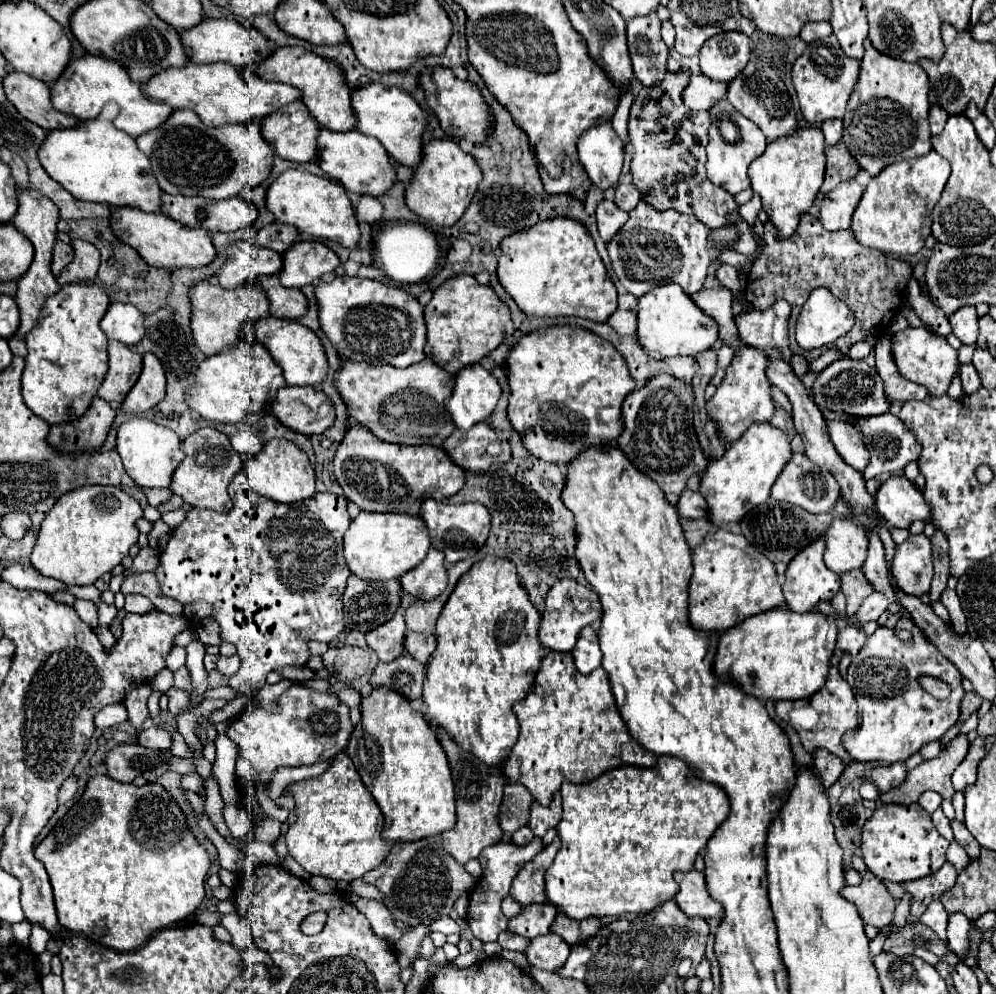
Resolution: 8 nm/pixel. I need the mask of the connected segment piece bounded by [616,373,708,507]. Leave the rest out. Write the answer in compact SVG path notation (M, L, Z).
M658 373L648 379L648 385L640 391L632 391L622 405L624 433L616 445L626 453L634 467L654 479L664 491L666 499L676 507L680 493L686 489L688 477L700 473L708 459L704 457L692 427L692 387L684 385L682 379Z

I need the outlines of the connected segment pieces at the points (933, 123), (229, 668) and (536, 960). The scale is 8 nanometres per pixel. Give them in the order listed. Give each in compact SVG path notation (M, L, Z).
M934 105L930 107L930 129L934 135L944 129L946 119L948 119L948 113L942 111L942 107L934 107Z
M234 655L234 657L220 657L216 669L218 669L222 675L228 675L228 677L230 677L230 675L234 675L234 673L240 669L240 665L242 665L240 655Z
M554 933L532 939L526 949L530 965L544 971L558 971L558 967L564 967L568 955L570 955L568 943Z

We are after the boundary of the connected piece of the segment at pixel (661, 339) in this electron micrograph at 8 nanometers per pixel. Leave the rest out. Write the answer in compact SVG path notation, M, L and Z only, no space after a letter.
M662 285L638 299L638 341L646 351L656 351L660 357L688 355L696 357L712 349L718 339L718 323L710 319L678 285Z

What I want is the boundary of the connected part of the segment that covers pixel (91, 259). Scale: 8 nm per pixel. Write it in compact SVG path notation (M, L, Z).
M72 239L72 247L74 247L74 259L70 261L70 265L66 265L62 269L62 273L56 277L56 281L60 285L68 285L68 283L76 283L76 281L96 279L96 271L100 265L100 253L96 251L96 247L92 243L80 241L80 239Z

